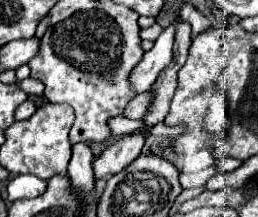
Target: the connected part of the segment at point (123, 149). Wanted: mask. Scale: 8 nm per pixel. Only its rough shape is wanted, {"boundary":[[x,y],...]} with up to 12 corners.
{"boundary":[[144,134],[118,138],[93,162],[96,191],[140,156]]}

